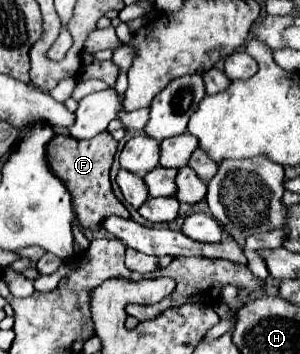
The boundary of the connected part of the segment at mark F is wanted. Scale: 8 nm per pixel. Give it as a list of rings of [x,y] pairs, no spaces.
[[[101,132],[91,140],[75,140],[73,136],[53,136],[47,148],[47,158],[53,172],[67,184],[73,196],[73,208],[77,212],[77,220],[87,230],[101,230],[101,222],[107,216],[129,218],[125,206],[115,198],[109,182],[109,170],[113,156],[117,152],[117,142],[109,132]]]

